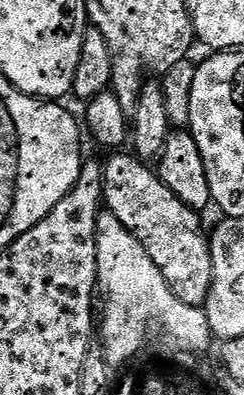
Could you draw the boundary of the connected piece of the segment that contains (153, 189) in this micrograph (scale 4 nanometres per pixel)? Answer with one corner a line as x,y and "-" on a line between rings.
113,155
110,161
104,162
105,166
105,183
103,186
103,201
107,206
107,209
113,213
114,217
119,219
123,227
127,228
139,239
139,242
147,249
147,254
151,255
151,259
155,261
155,265
159,267
159,270
163,273
163,278
170,285
171,291
175,293
183,301
183,303
204,306
207,295
211,291
211,283
213,282
213,264
211,263
211,251
209,250
209,237
207,236
207,229
201,226
202,214
196,209
192,209
187,203
183,203
183,199
179,199
179,195
175,195
175,191
171,191
171,187
167,187
162,183
160,176
156,172
153,173
148,164
144,161
140,161
136,156
129,155
129,157
117,157
121,155

